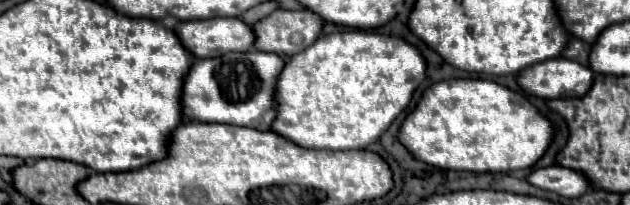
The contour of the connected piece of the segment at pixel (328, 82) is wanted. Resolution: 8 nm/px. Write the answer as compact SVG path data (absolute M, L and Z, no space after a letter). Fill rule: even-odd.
M343 30L321 36L313 46L291 56L277 80L277 120L273 130L299 146L323 150L355 150L377 142L391 122L409 106L413 92L427 80L421 50L401 36L369 30Z

